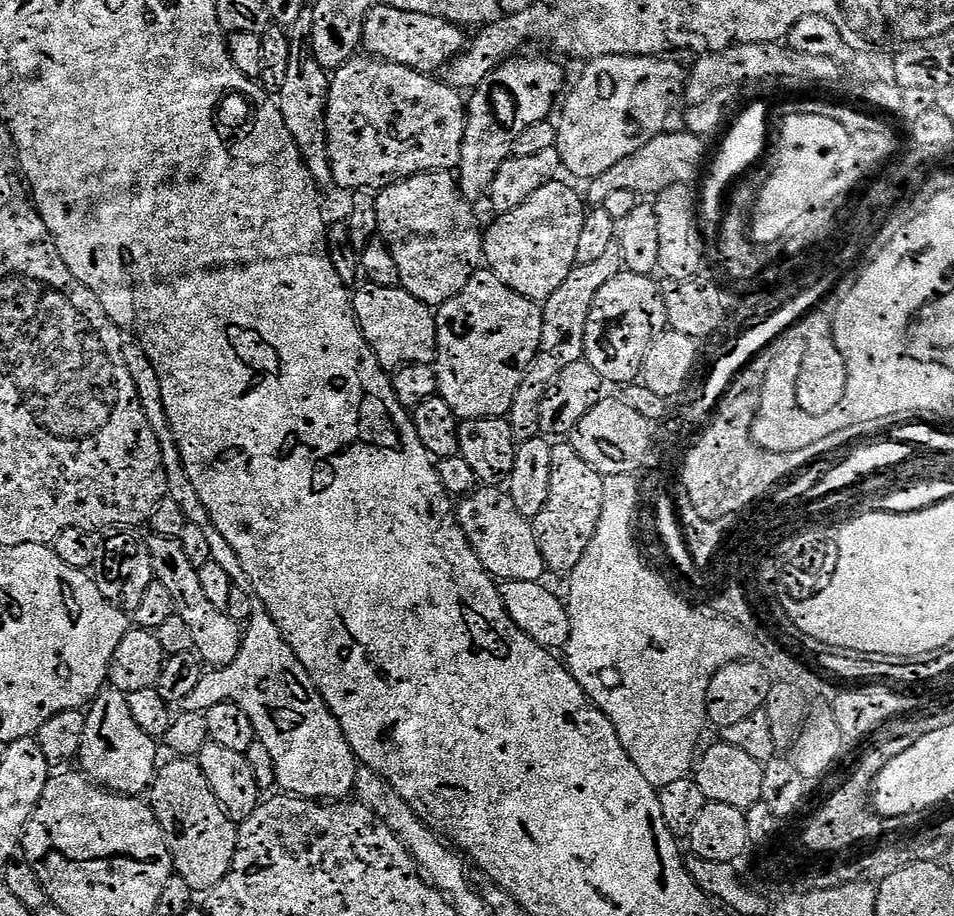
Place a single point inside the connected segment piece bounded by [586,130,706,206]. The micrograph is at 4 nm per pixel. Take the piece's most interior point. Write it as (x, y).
(672, 158)

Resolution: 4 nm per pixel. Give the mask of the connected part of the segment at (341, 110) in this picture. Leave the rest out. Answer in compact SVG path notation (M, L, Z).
M357 54L346 61L340 68L331 73L328 85L328 113L326 114L326 130L328 131L328 153L332 166L332 184L340 188L352 188L351 190L379 190L387 188L390 184L397 184L411 176L417 176L423 172L442 172L456 170L460 165L462 154L463 136L466 134L467 118L466 100L462 98L461 89L451 88L443 79L427 72L419 72L413 68L407 68L401 64L391 64L389 60L374 62L373 57L367 54Z

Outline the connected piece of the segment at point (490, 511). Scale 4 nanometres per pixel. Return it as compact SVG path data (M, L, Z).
M477 487L475 492L459 501L458 515L470 546L497 581L540 582L545 579L544 551L538 546L533 521L520 513L518 506L514 506L514 498L507 491Z

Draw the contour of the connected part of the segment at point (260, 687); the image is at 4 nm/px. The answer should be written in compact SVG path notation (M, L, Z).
M253 611L242 632L240 653L231 663L205 671L198 686L194 686L194 691L186 694L182 708L184 712L207 714L219 704L237 704L246 714L246 718L254 722L257 741L266 744L273 758L275 783L284 787L281 789L285 793L301 796L303 800L321 802L340 802L353 795L358 771L356 755L350 750L342 726L338 726L334 714L326 706L312 675L306 670L306 666L302 666L302 662L298 662L294 650L288 645L286 638L282 638L278 626L268 612Z

